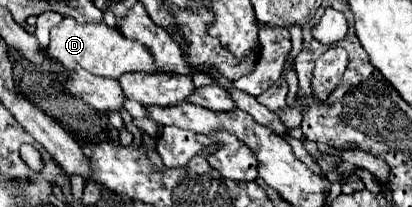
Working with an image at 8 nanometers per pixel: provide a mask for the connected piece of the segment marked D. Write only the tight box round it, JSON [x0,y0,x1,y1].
[46,17,156,79]

